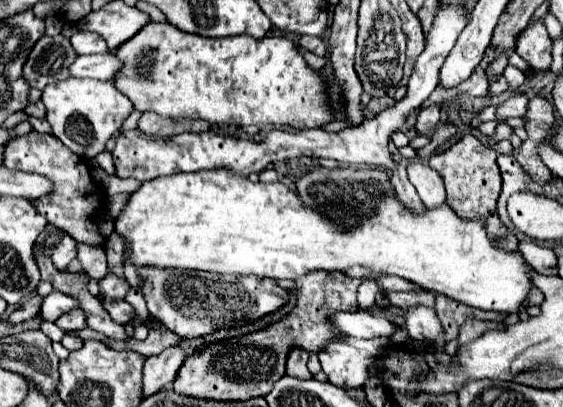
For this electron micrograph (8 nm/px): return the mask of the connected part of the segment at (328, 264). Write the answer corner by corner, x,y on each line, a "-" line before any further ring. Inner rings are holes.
201,170
189,174
171,174
147,180
139,190
129,194
123,210
115,220
115,232
123,236
123,262
131,260
135,268
175,268
203,270
215,274
255,274
269,278
297,280
311,270
349,270
351,266
367,266
373,272
397,274
435,294
445,294
457,302
481,310
517,312
525,300
531,280
525,270
521,252
503,252
489,244
481,222
465,222
447,204
427,210
423,216
405,210
397,198
383,198
375,216
367,218
357,230
335,228
331,220
323,220
319,212
303,208
299,196
281,182
261,184
249,178
229,174
227,170

